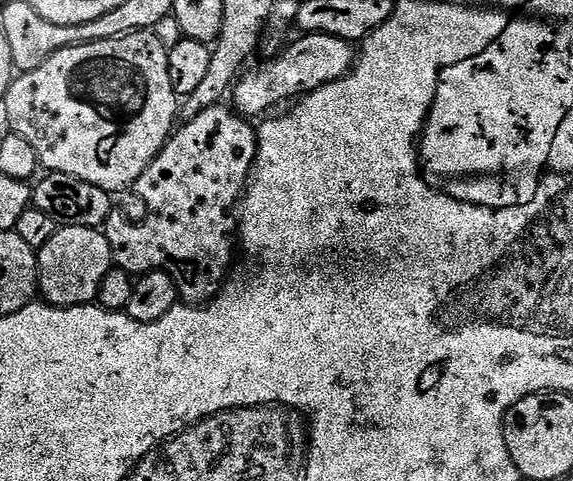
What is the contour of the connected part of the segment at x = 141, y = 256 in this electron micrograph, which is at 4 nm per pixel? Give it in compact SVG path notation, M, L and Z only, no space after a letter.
M211 105L184 119L141 178L131 185L127 194L131 196L124 195L124 200L112 207L105 225L114 267L132 274L167 272L175 279L180 297L192 306L206 306L223 291L237 256L237 205L247 191L255 155L259 153L256 125L234 107L225 105Z

